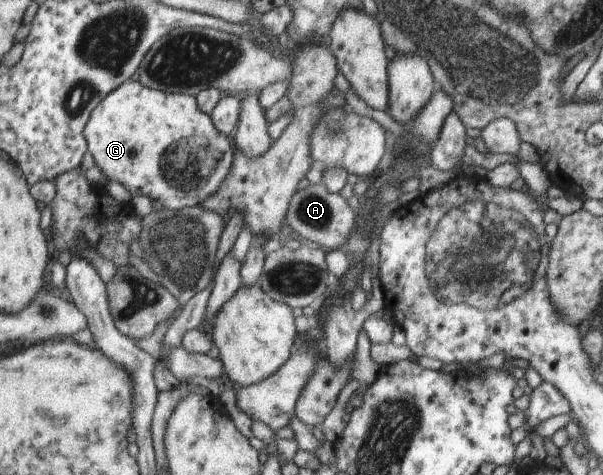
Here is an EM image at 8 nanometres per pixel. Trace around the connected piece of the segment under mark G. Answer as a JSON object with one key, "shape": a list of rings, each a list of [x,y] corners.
{"shape":[[[137,77],[128,80],[124,85],[114,90],[90,115],[88,125],[84,127],[84,137],[88,141],[88,152],[93,158],[94,165],[104,174],[107,182],[121,183],[130,193],[135,195],[145,195],[158,208],[166,210],[181,210],[192,206],[203,205],[212,195],[217,194],[222,187],[224,180],[228,177],[233,163],[235,162],[234,142],[228,135],[222,133],[213,122],[210,114],[204,113],[199,106],[198,99],[188,94],[175,94],[156,88],[145,86]]]}

